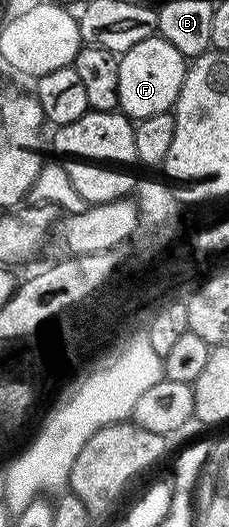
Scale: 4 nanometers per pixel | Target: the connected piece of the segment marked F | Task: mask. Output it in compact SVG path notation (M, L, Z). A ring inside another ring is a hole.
M160 37L144 39L139 45L131 45L120 56L119 101L117 106L123 115L136 121L155 117L155 113L172 112L174 103L183 88L187 60L167 40Z

